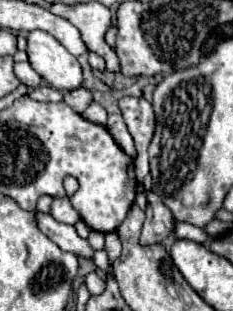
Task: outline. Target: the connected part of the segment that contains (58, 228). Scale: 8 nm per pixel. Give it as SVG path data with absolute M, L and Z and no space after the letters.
M34 212L34 218L36 218L36 224L40 228L40 232L44 232L52 242L56 242L62 250L68 250L68 252L74 252L76 256L84 256L84 258L92 258L94 256L94 250L92 246L88 244L88 240L80 238L74 230L74 226L68 226L68 224L62 224L62 222L56 222L50 214L44 214L44 212Z

